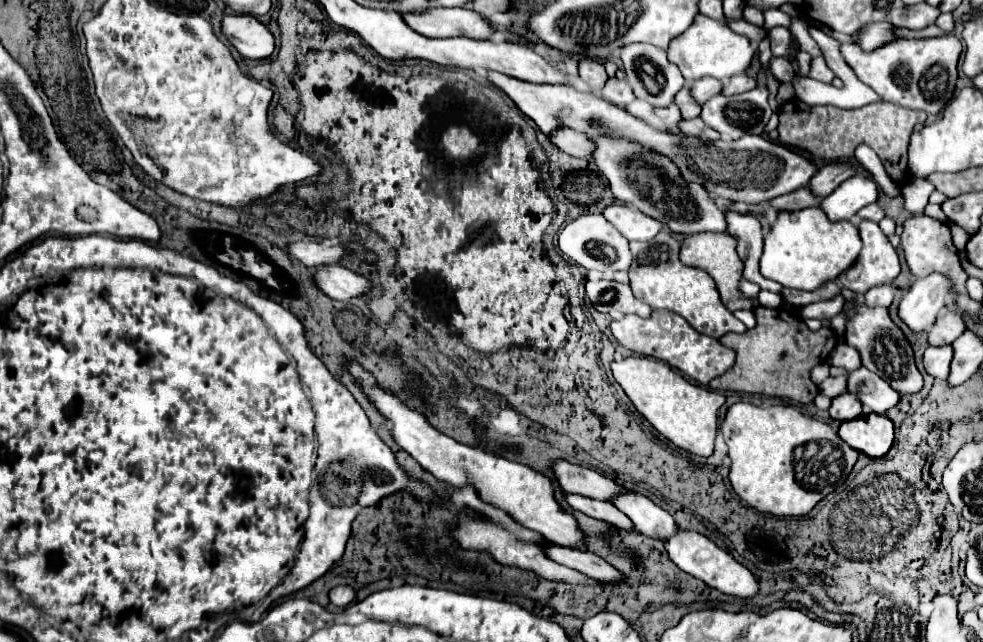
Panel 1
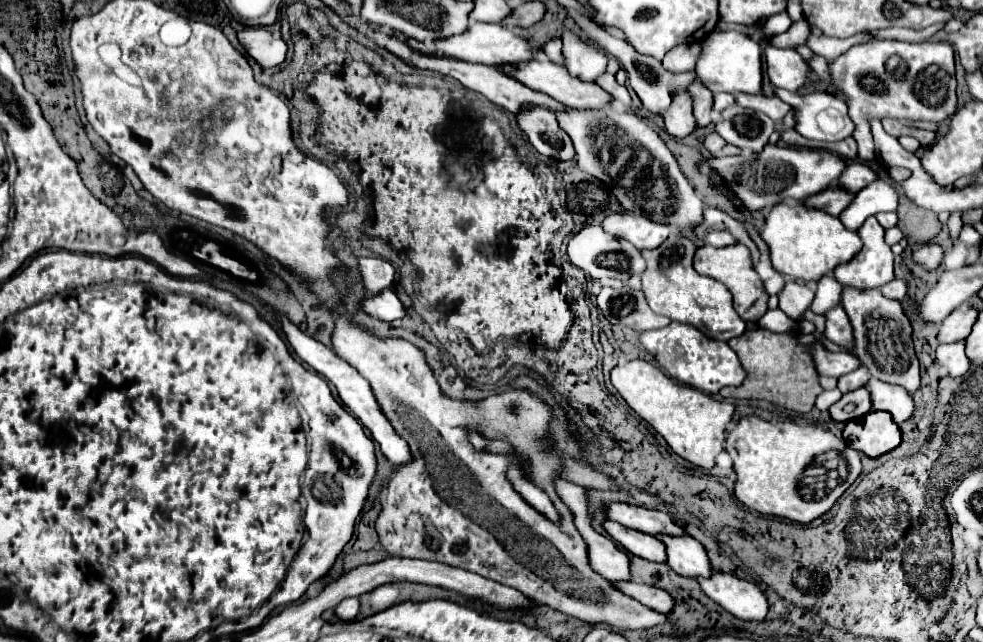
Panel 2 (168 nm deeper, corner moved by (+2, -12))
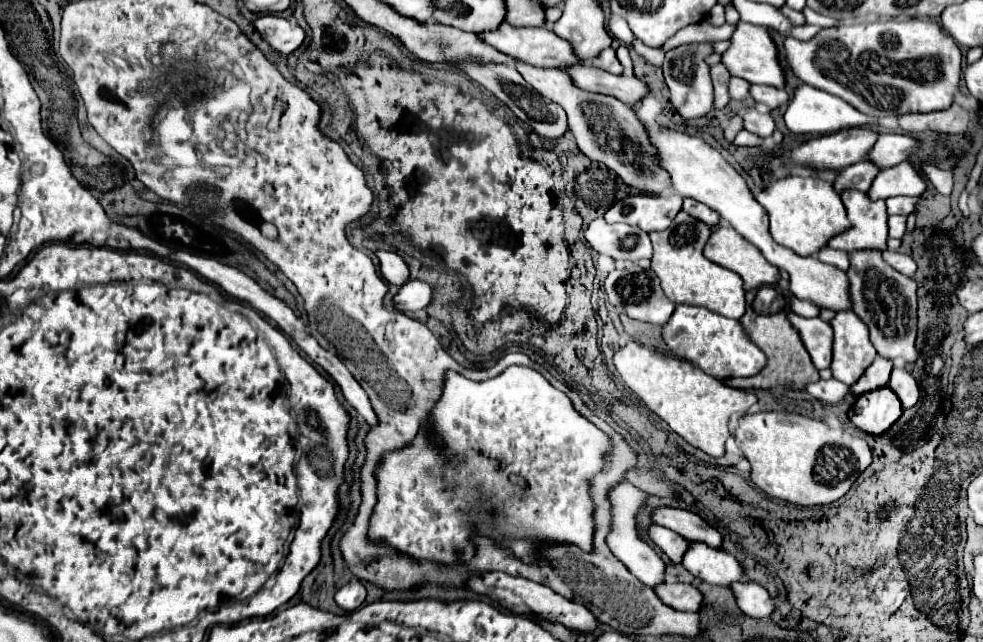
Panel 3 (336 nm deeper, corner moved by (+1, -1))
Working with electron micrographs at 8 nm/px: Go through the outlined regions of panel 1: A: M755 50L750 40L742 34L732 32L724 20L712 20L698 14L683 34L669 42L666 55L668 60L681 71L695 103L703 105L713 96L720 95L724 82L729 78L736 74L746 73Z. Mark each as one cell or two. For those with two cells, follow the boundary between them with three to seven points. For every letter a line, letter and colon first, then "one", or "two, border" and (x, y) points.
A: two, border (723, 82), (715, 77), (704, 75), (688, 85)

